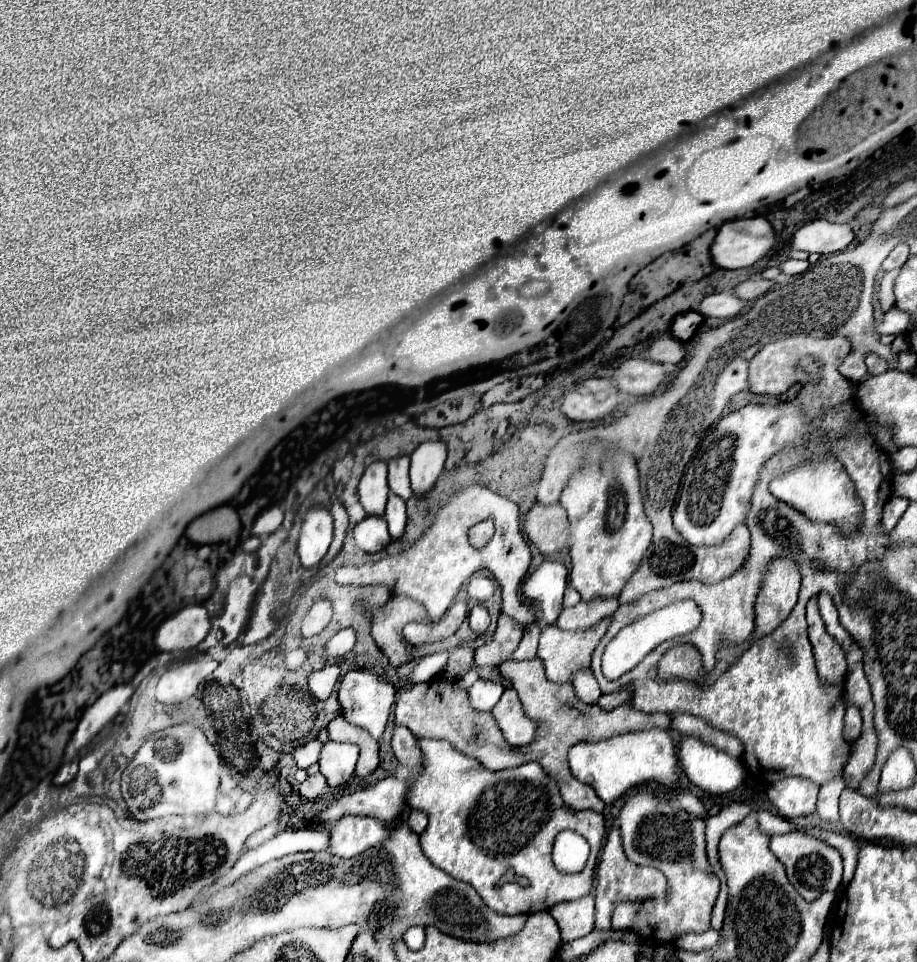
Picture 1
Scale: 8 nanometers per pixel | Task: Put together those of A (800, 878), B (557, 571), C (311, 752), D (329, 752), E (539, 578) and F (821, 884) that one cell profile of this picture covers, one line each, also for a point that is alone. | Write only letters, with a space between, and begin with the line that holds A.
A F
B E
C
D

